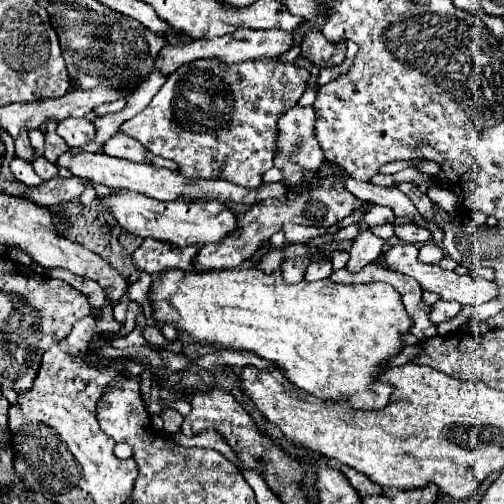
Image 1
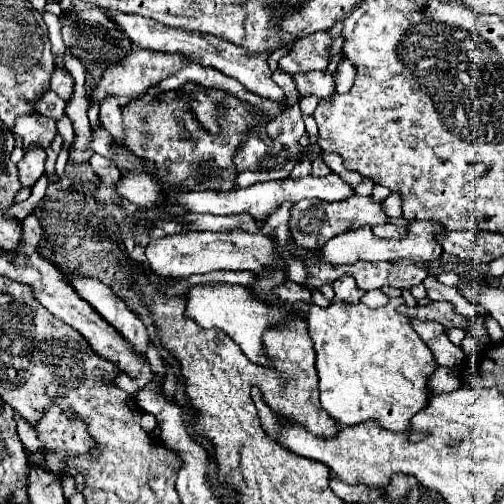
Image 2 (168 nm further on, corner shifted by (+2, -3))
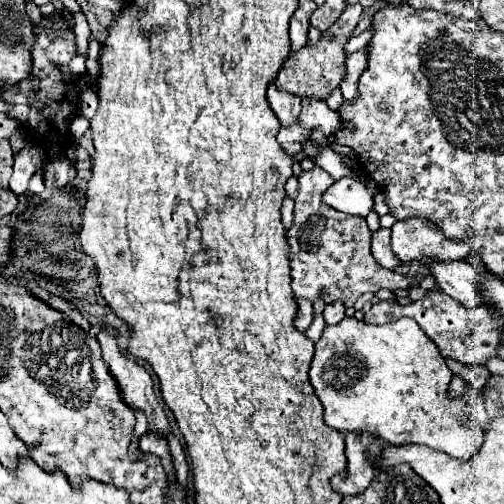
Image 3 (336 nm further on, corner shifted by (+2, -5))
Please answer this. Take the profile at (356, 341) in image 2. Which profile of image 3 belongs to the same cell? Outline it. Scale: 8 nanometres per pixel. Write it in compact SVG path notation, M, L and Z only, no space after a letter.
M344 317L338 325L328 325L324 329L316 343L314 359L318 359L318 363L310 367L310 383L320 397L326 415L330 415L330 427L342 433L366 431L392 445L422 443L464 461L472 459L484 441L484 429L470 415L466 401L448 399L452 371L438 347L420 331L414 319L404 317L388 325L372 325L356 317Z

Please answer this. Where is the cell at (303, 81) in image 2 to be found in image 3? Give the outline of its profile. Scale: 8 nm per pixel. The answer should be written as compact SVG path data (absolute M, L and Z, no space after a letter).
M302 97L302 111L300 111L300 123L306 129L320 129L326 135L332 135L336 127L340 127L340 115L332 111L324 101Z

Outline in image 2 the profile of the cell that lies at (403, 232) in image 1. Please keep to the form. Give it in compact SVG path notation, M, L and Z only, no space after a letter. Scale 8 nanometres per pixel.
M390 223L376 225L376 227L372 227L372 231L376 236L385 239L402 239L407 233L406 228L396 227L396 225L390 225Z

